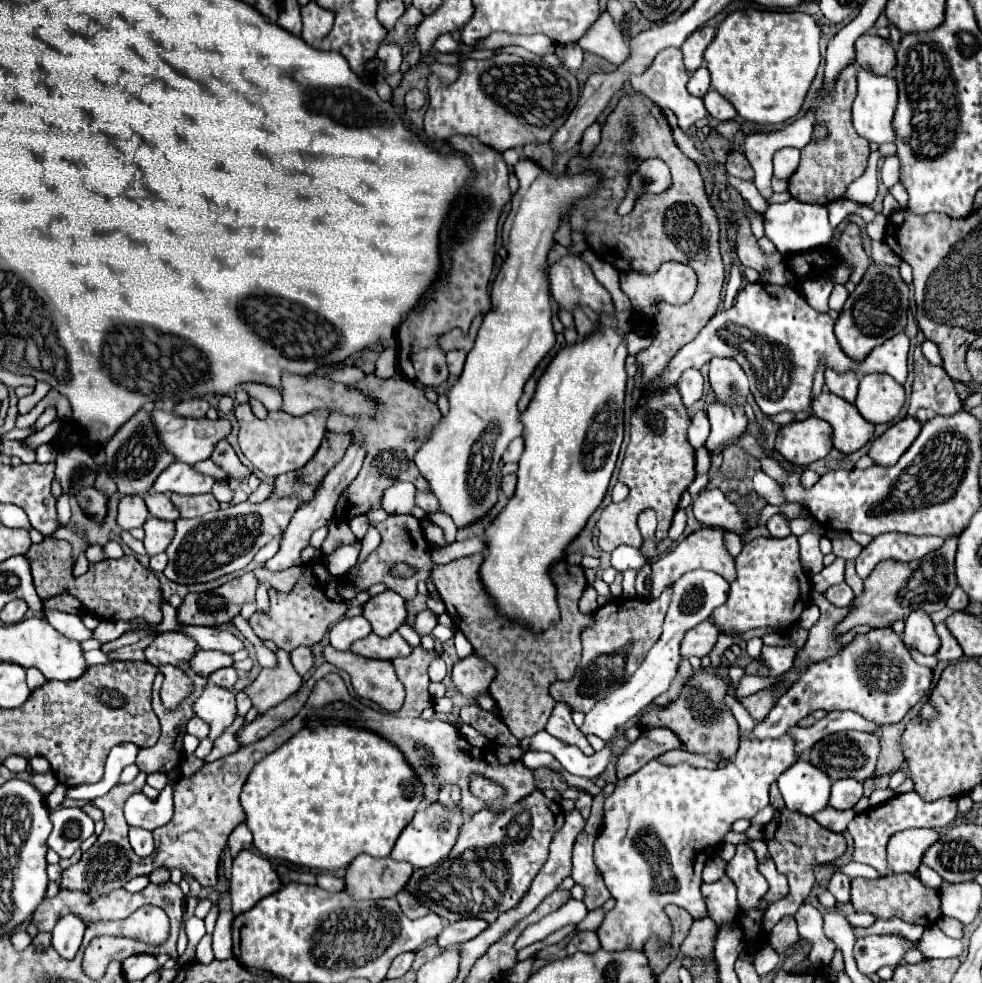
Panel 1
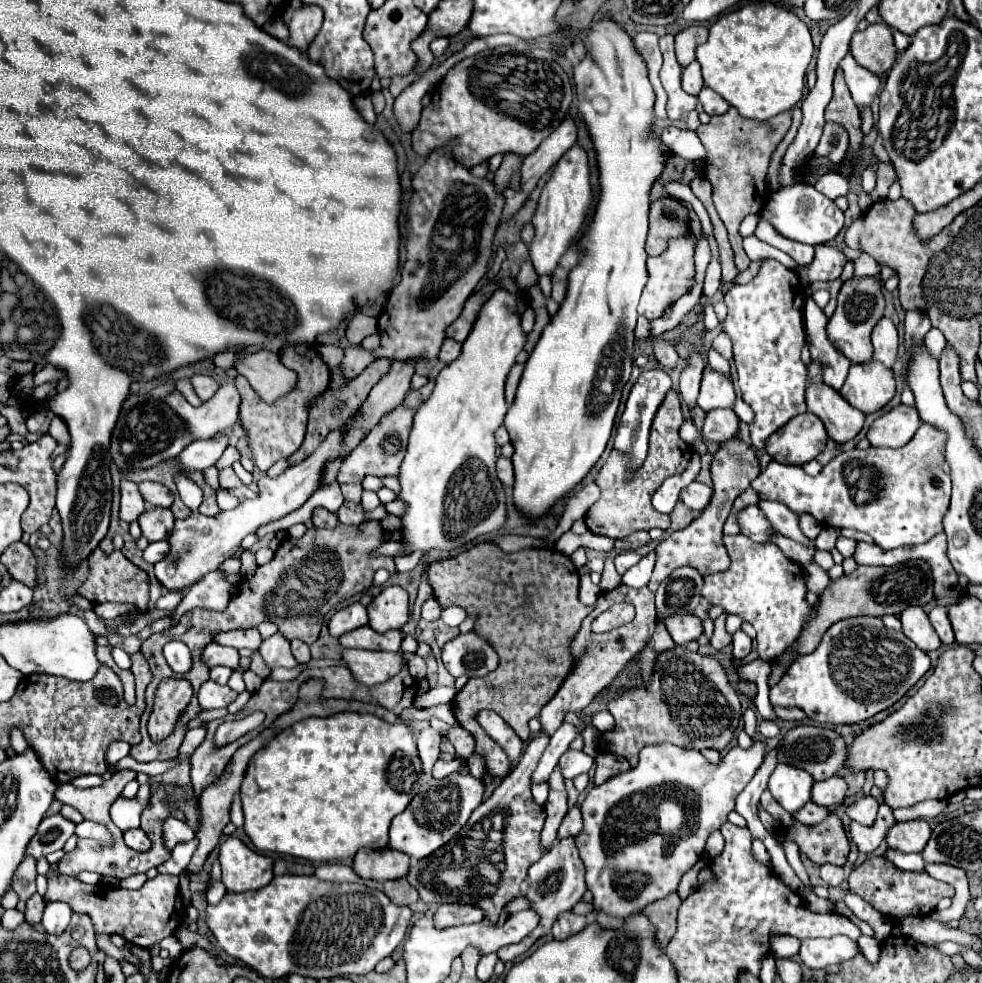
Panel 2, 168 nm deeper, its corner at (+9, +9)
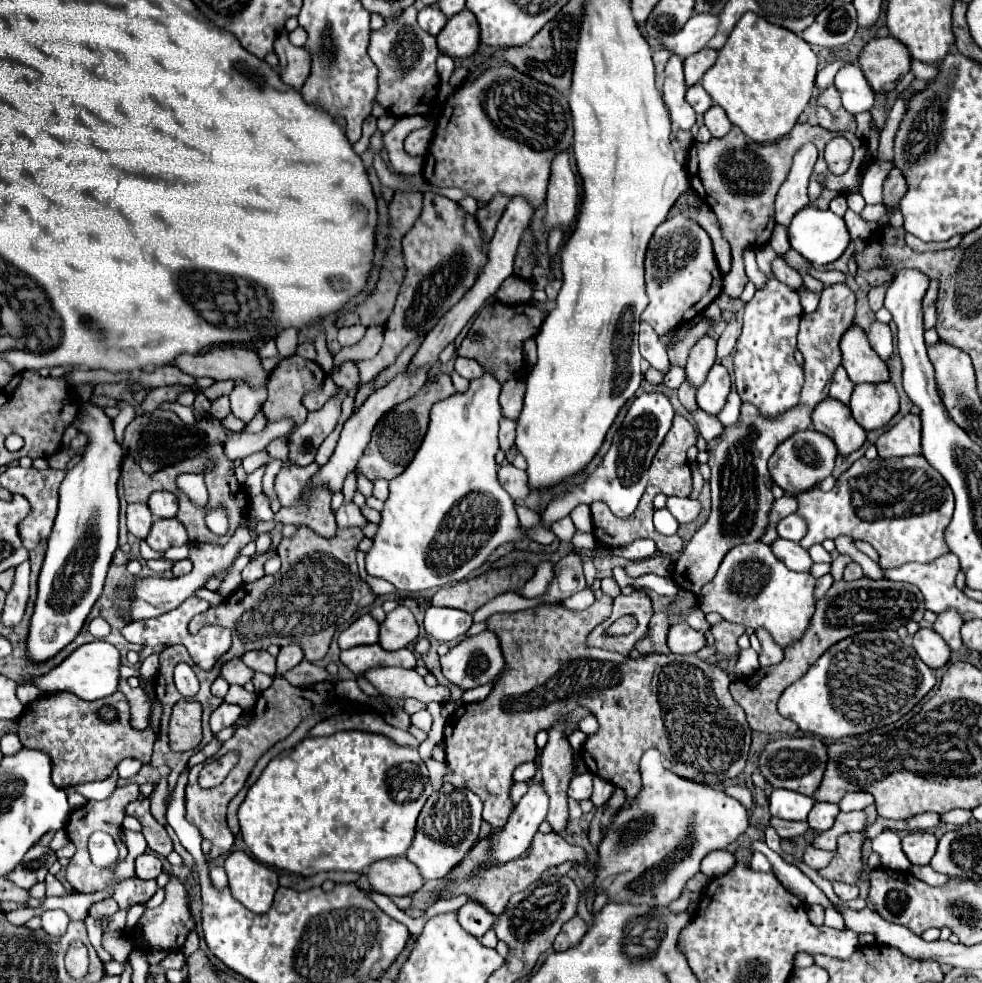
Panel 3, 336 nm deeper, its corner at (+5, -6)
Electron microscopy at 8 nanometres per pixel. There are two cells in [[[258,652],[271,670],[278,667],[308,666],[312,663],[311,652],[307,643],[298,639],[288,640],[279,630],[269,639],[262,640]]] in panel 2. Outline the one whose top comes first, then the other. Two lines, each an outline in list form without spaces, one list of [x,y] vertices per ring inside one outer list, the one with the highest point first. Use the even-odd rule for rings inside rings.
[[[279,630],[269,639],[262,640],[258,652],[271,670],[278,667],[295,668],[300,665],[291,653],[291,640]]]
[[[298,639],[291,640],[291,653],[300,665],[308,666],[312,663],[311,652],[307,643]]]

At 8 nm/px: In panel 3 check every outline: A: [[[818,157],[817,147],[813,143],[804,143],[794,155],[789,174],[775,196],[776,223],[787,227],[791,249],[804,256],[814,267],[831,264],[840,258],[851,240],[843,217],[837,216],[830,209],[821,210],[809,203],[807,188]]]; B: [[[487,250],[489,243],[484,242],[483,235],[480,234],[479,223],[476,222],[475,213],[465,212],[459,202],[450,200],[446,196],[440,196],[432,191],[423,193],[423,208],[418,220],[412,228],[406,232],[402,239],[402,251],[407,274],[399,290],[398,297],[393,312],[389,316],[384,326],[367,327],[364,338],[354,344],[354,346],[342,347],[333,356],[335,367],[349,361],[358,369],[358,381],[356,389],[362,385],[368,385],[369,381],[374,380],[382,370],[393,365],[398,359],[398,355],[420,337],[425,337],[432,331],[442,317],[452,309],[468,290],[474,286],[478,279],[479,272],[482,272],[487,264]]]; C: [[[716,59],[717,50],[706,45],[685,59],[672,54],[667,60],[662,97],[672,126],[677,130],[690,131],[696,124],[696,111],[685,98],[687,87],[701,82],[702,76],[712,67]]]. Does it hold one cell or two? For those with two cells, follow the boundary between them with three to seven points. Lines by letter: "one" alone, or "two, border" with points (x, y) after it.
A: two, border (808, 202), (791, 218), (787, 227)
B: two, border (384, 326), (380, 349), (371, 358), (355, 360), (352, 363)
C: two, border (683, 59), (682, 71), (684, 82), (687, 86)

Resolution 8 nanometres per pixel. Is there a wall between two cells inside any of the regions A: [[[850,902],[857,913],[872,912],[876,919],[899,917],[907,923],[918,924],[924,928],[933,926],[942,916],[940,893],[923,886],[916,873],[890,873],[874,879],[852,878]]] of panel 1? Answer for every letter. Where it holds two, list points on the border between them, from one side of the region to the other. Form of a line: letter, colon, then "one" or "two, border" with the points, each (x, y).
A: one

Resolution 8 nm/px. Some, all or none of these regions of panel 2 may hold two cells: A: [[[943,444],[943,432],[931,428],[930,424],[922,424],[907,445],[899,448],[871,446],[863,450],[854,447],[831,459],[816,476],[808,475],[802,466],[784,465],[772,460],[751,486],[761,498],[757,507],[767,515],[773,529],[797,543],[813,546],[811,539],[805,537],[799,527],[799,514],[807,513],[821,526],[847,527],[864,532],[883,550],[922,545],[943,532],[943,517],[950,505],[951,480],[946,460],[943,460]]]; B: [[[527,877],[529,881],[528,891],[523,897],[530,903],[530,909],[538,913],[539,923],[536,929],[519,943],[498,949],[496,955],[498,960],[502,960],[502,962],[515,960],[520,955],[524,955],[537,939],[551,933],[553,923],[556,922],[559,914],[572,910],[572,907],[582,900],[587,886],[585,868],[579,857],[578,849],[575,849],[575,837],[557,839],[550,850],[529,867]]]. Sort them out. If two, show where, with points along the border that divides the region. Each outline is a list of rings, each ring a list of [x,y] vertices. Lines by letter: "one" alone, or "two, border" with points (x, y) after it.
A: two, border (761, 500), (772, 499), (783, 502), (798, 514)
B: one

